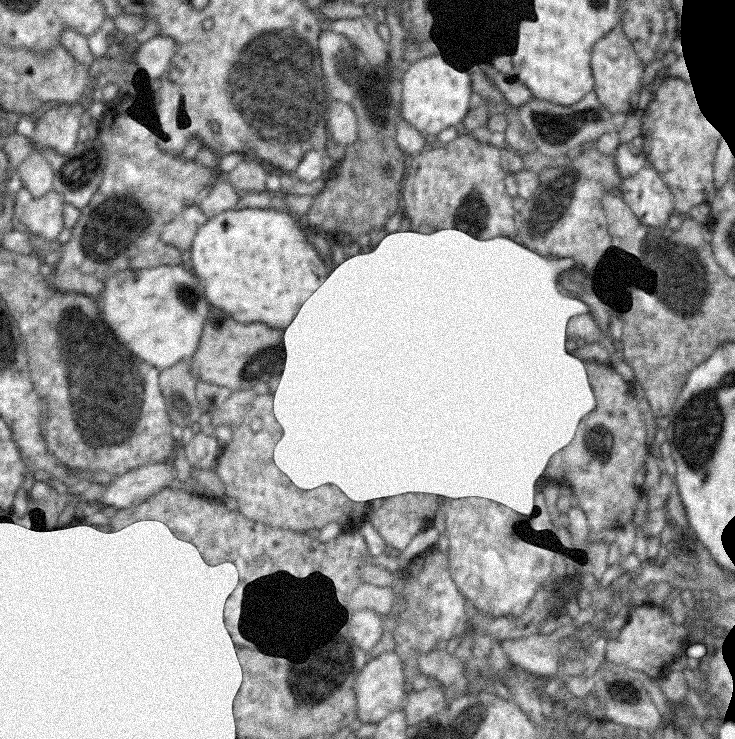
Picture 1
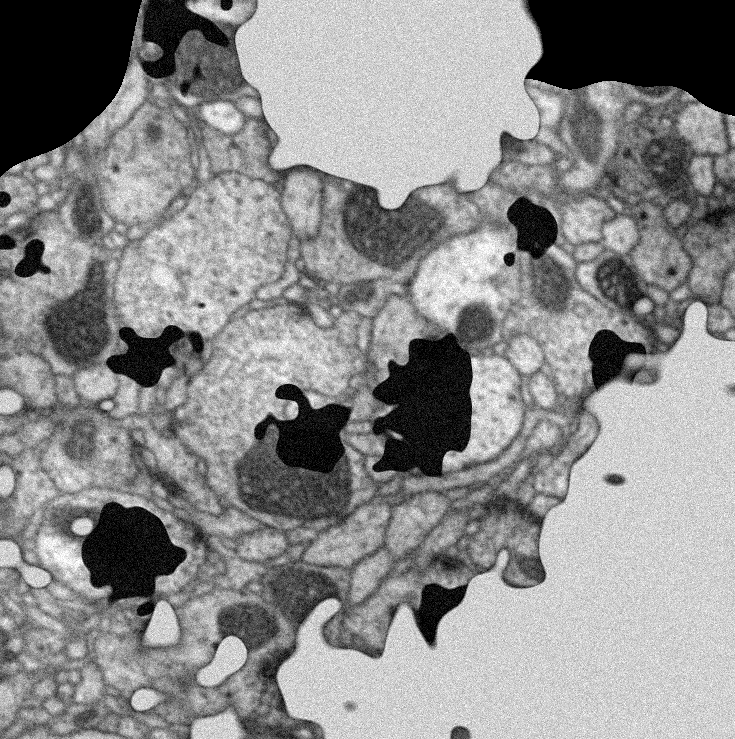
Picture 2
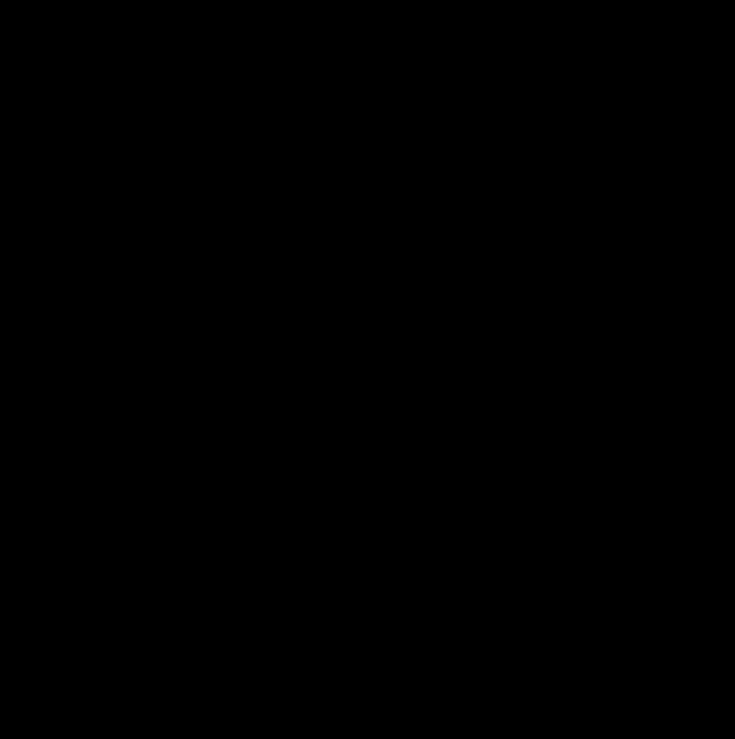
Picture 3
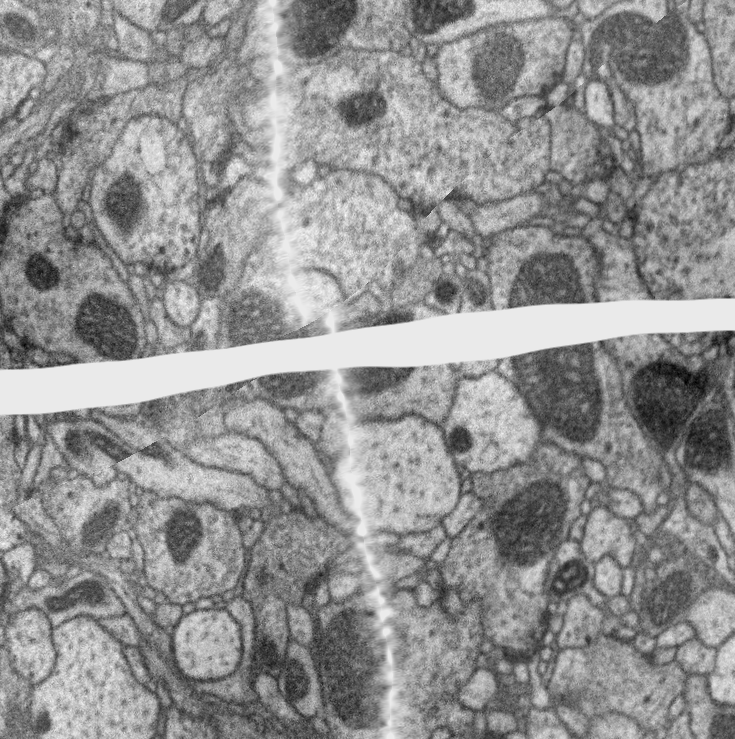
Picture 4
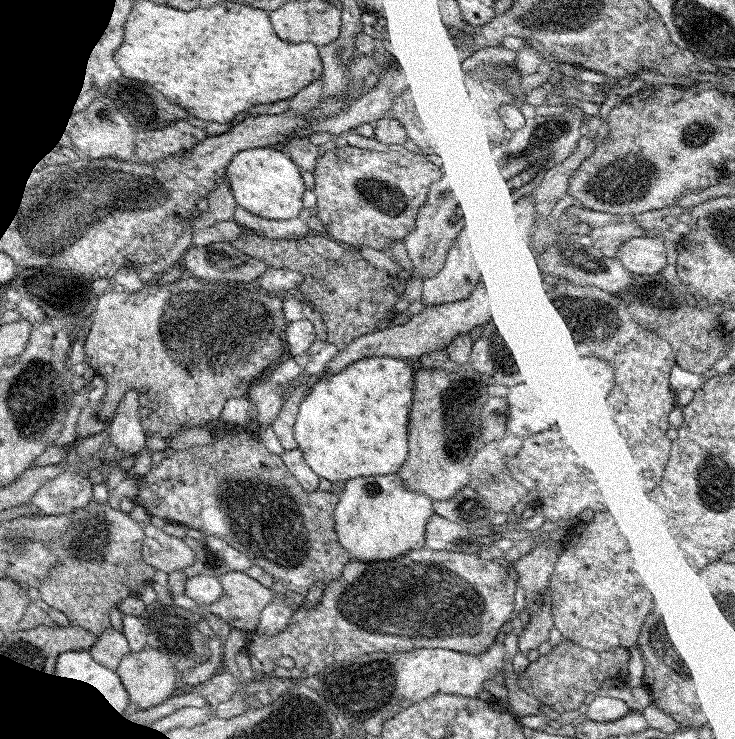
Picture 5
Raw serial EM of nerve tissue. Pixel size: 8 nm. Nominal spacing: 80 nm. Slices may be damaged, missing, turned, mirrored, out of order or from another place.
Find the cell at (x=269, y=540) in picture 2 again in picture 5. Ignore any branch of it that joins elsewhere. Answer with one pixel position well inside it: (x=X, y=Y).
(x=639, y=255)

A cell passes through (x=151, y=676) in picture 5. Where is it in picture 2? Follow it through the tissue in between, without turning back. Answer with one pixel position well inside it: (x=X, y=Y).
(x=701, y=124)

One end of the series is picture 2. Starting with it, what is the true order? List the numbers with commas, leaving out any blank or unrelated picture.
2, 1, 4, 5

